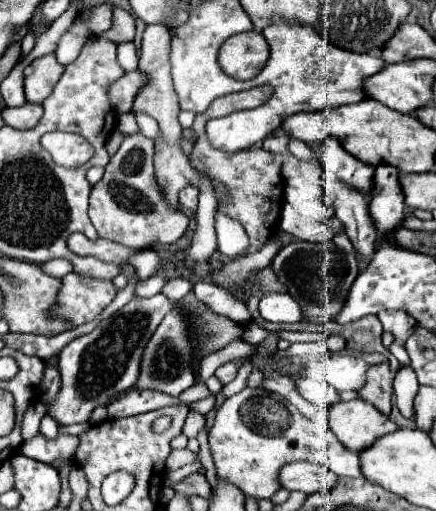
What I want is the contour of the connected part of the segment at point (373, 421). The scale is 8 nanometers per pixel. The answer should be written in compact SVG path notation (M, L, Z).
M362 399L342 401L330 407L330 425L338 441L354 453L368 449L376 439L398 429L390 417Z

